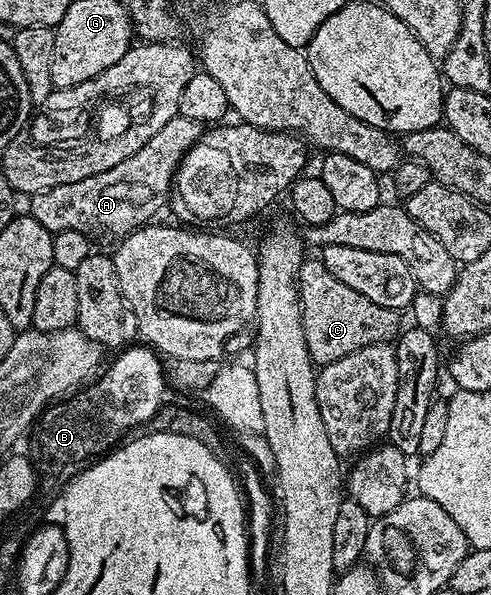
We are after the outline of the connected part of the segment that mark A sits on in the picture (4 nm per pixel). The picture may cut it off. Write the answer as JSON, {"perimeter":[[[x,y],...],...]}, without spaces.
{"perimeter":[[[176,114],[168,125],[164,125],[164,129],[160,129],[160,133],[152,136],[144,149],[136,149],[128,161],[120,161],[120,165],[104,169],[104,173],[84,177],[84,181],[72,181],[68,185],[56,185],[40,192],[29,200],[28,213],[51,233],[76,229],[94,237],[125,237],[149,224],[153,220],[150,218],[165,205],[166,198],[172,195],[172,184],[182,159],[203,134],[203,124]]]}

